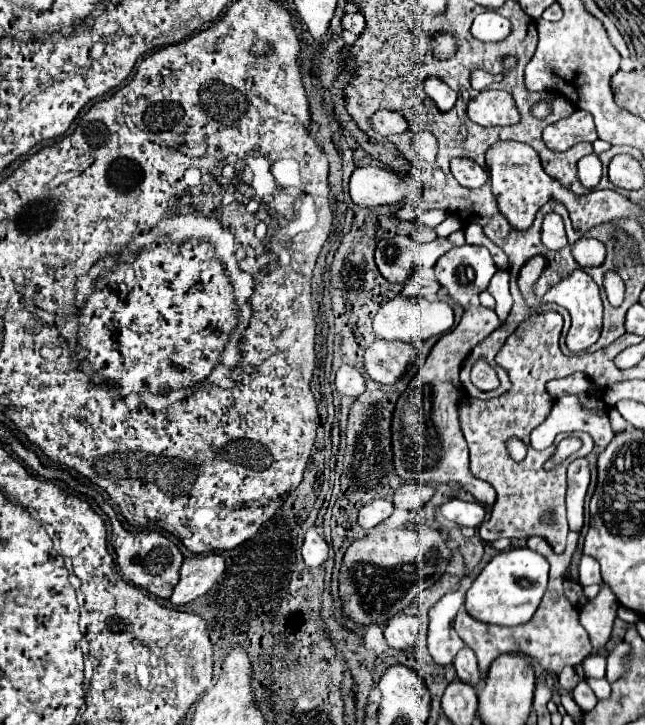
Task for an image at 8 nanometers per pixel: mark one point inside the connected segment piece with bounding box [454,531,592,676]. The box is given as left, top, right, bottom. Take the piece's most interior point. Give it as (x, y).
(555, 637)

